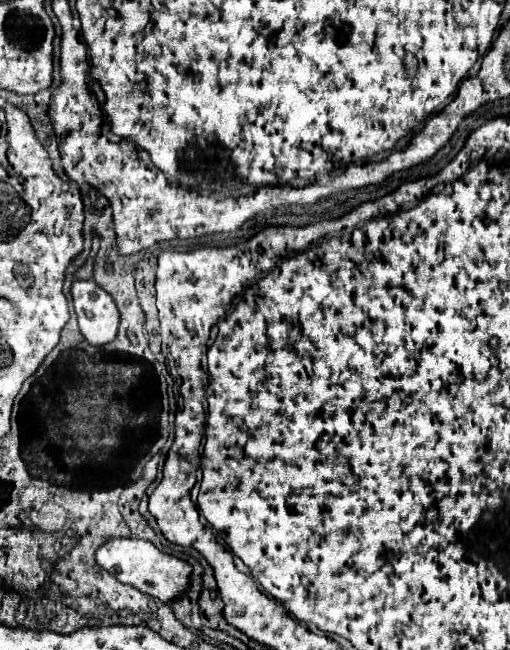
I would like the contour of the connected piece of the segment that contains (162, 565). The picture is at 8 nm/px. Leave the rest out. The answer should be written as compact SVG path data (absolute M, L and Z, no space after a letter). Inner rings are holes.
M135 537L107 539L107 543L103 543L95 551L95 561L99 563L99 567L103 567L111 575L115 575L121 583L133 585L135 589L139 589L139 591L143 591L143 593L147 593L151 597L157 597L163 603L169 603L171 599L179 597L187 589L187 585L189 585L191 567L185 561L179 561L177 557L159 551L147 539L135 539ZM147 581L151 581L155 587L147 587L145 585Z

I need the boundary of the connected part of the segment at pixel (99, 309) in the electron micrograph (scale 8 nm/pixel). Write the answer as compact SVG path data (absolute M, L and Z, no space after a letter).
M73 281L71 297L81 335L91 345L105 345L115 339L119 311L107 291L95 281Z

